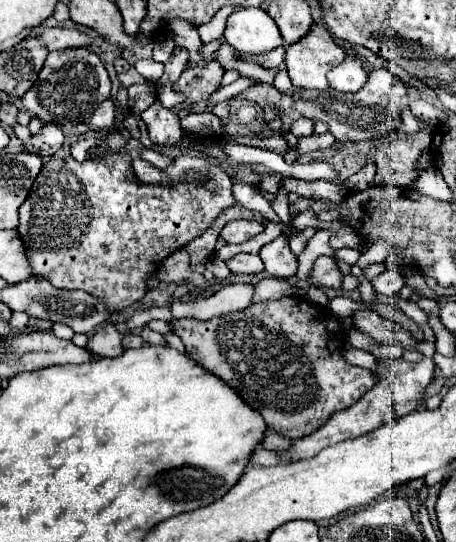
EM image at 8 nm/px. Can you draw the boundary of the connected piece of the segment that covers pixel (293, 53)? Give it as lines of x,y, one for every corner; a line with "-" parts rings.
314,24
306,38
286,48
288,76
292,84
300,88
314,90
330,88
326,74
334,66
340,66
344,58
346,58
344,50
336,46
330,32
320,24

